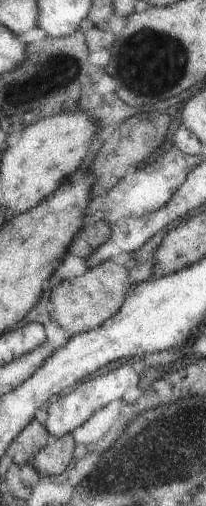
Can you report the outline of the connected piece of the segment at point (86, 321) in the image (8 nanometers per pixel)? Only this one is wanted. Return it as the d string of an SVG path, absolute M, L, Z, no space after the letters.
M107 260L91 269L86 269L71 281L62 281L59 285L55 285L48 299L51 321L55 321L69 334L80 334L99 327L125 301L127 289L130 288L127 273L128 270L123 265Z

